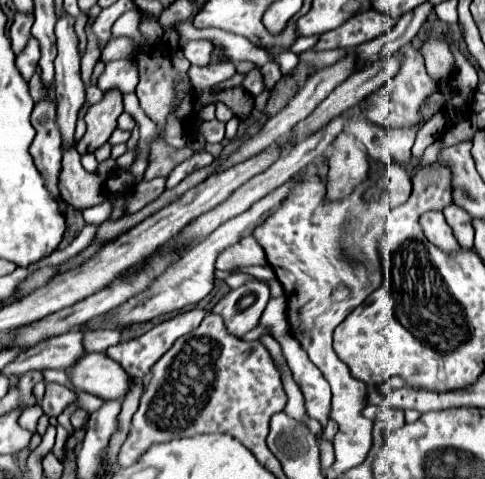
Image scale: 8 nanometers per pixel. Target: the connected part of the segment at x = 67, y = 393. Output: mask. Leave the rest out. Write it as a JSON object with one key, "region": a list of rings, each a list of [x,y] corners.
{"region":[[[50,382],[50,384],[46,384],[46,394],[40,404],[42,404],[46,416],[60,416],[62,410],[70,402],[76,402],[76,394],[72,390],[68,390],[66,386]]]}

